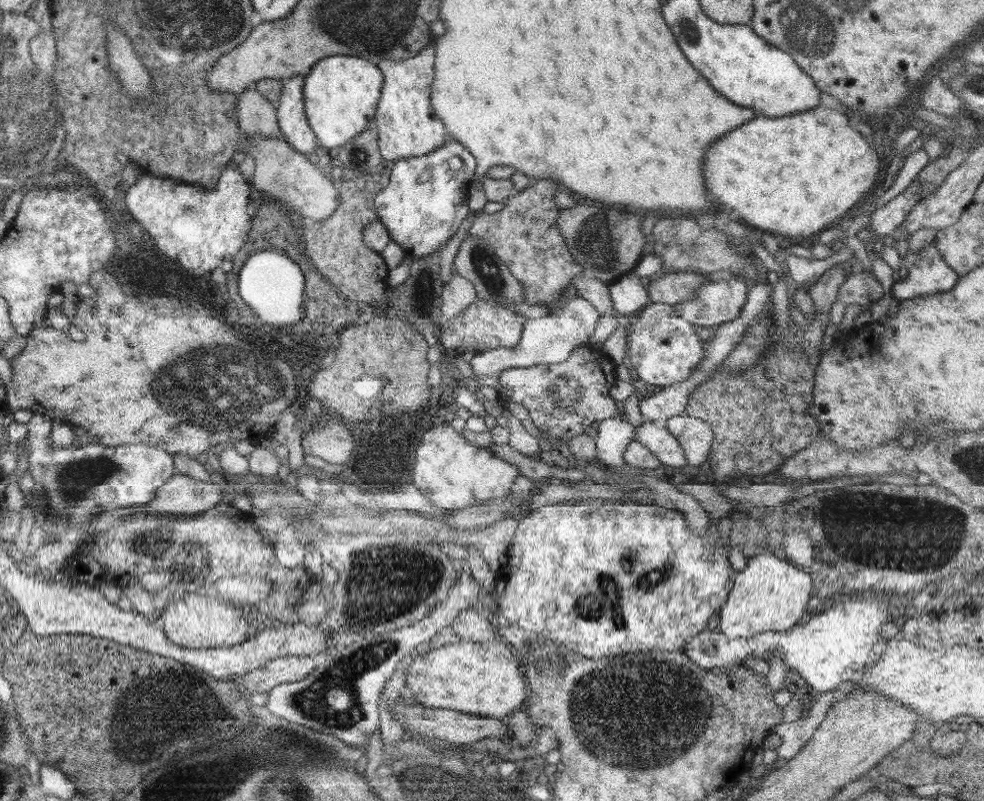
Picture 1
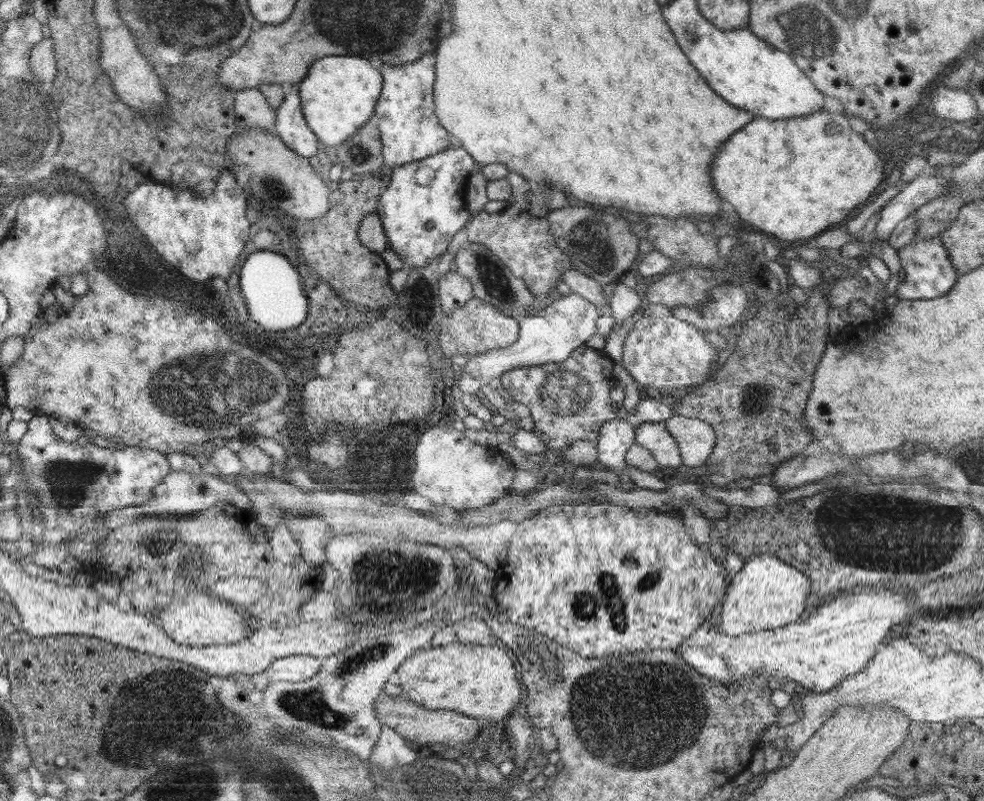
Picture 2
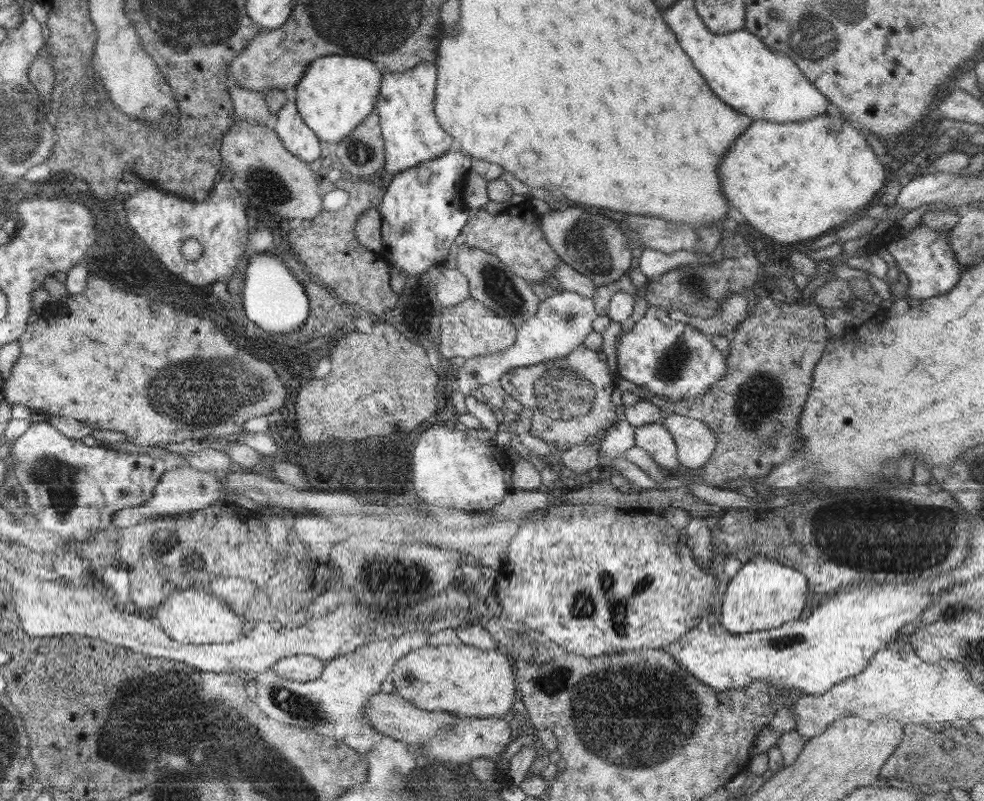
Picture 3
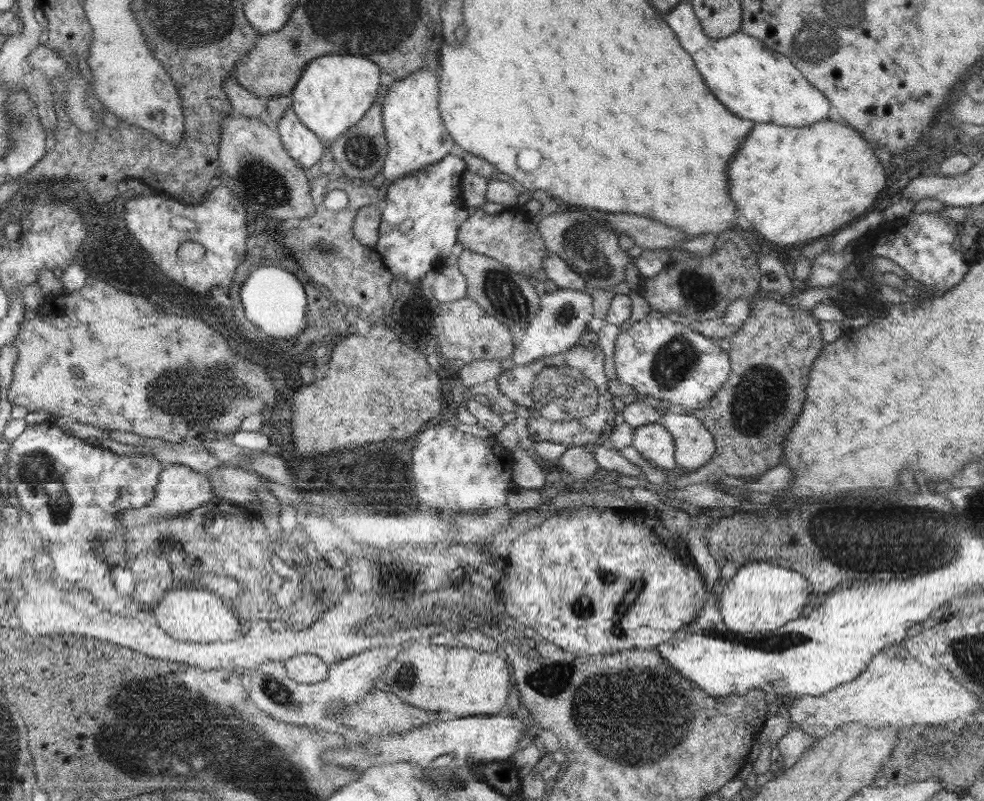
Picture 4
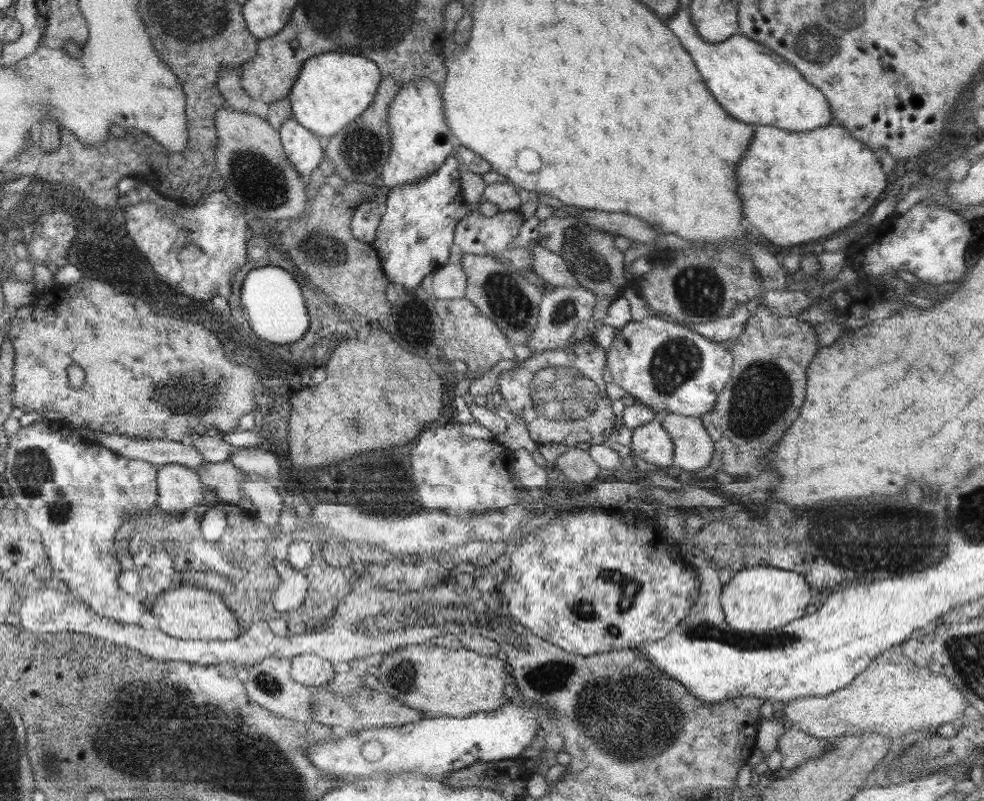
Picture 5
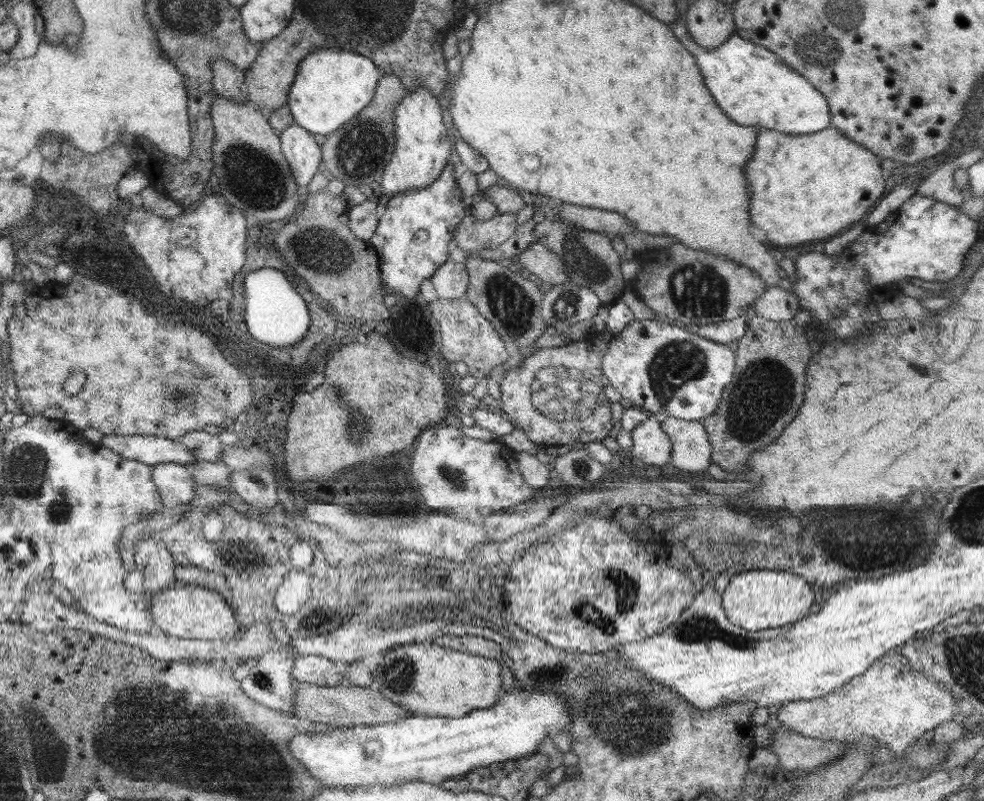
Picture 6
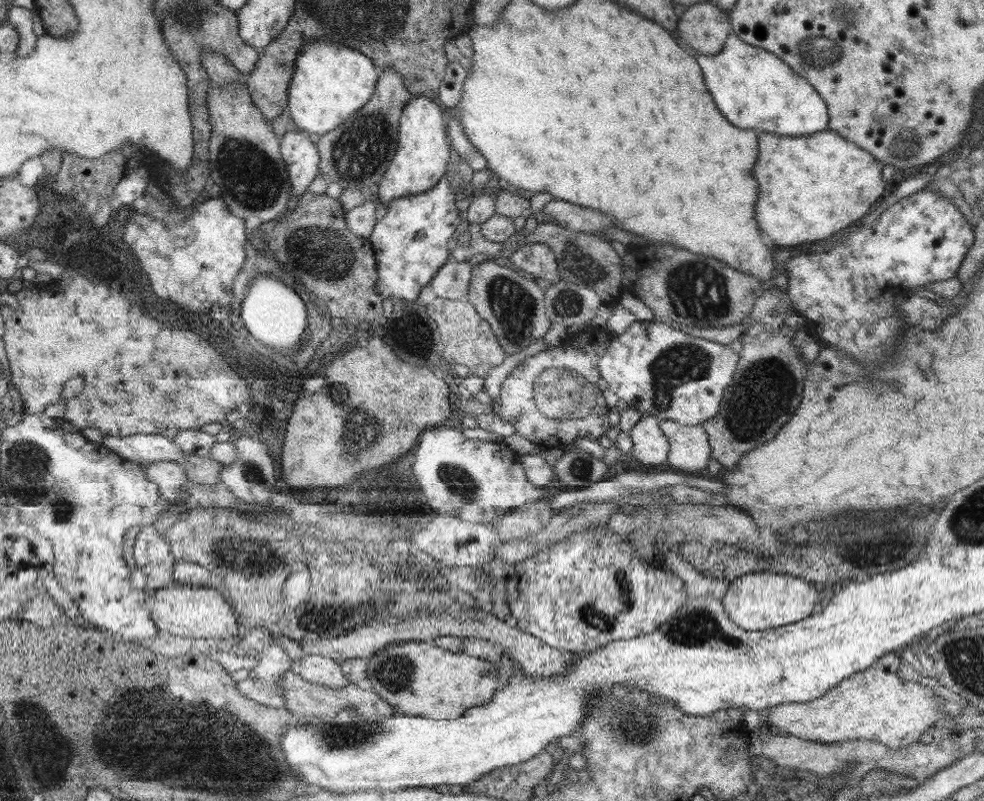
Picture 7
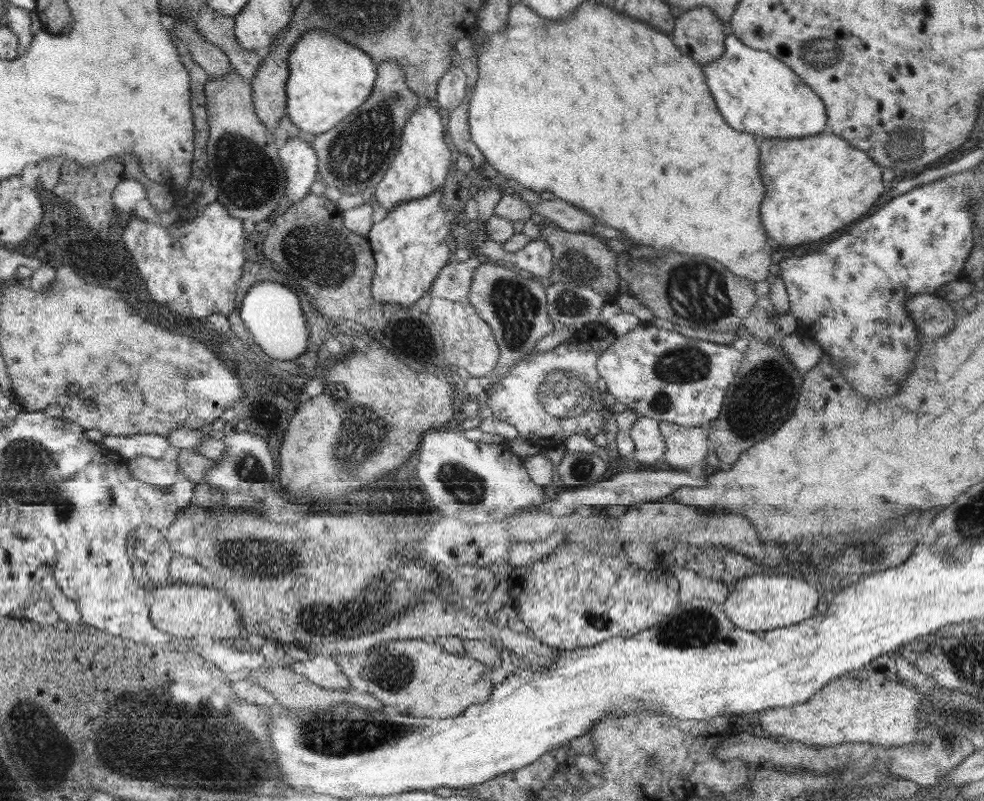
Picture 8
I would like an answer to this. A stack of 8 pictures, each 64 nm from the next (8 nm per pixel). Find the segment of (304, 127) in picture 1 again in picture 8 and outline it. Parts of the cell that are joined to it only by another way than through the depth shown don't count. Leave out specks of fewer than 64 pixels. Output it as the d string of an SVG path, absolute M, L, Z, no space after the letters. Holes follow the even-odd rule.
M302 136L288 137L284 142L280 143L279 157L284 167L286 176L286 193L287 204L294 204L296 201L304 198L310 192L310 186L318 180L318 157L311 143L304 141Z

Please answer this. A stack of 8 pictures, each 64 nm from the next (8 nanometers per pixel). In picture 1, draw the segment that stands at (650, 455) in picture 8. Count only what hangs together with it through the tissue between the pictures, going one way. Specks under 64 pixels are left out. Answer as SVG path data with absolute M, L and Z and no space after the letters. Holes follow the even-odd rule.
M646 421L635 429L634 439L639 440L666 466L680 468L687 465L682 445L666 427L660 428L653 421Z

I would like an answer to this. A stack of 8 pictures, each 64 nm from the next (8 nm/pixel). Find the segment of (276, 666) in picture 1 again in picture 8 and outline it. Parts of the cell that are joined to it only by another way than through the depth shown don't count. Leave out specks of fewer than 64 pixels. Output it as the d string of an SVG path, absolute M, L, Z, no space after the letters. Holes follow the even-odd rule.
M321 654L309 655L304 662L293 661L290 669L322 688L339 691L350 689L348 677L332 657Z

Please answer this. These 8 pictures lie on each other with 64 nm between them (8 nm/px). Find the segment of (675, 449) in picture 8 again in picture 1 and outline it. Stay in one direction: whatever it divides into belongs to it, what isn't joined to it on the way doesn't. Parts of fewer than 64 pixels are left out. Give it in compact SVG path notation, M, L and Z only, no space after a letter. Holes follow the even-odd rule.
M682 414L669 418L665 427L682 445L686 464L698 466L707 460L714 434L705 420Z

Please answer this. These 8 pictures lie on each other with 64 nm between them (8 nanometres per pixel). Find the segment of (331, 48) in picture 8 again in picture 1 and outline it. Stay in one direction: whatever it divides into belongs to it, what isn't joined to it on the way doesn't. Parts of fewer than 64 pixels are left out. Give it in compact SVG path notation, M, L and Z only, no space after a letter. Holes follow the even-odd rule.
M337 55L321 59L318 63L315 63L310 73L305 76L303 95L308 125L316 135L320 148L322 146L326 146L326 148L340 148L346 142L350 142L354 136L370 128L376 117L382 86L383 75L375 62L369 62L356 56Z

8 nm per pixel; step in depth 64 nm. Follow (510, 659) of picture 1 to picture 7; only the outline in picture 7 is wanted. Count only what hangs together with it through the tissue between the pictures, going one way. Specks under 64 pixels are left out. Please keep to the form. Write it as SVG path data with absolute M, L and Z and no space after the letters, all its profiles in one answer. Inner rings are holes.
M438 636L433 644L422 641L387 645L386 658L368 666L374 692L398 710L399 714L448 720L462 716L472 706L492 700L498 690L496 673L499 664L470 656L462 650L458 636Z

